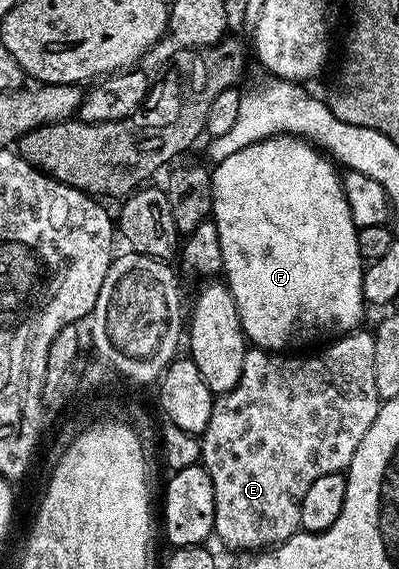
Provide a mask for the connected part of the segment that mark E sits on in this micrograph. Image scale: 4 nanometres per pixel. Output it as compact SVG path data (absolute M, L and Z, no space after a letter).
M359 329L357 331L350 332L349 335L343 335L335 338L331 347L326 347L323 351L318 351L315 355L290 355L294 353L271 353L262 350L260 347L251 346L244 353L244 369L240 369L240 381L232 388L228 393L217 396L212 405L212 417L208 421L208 429L202 432L200 436L200 442L202 445L202 458L200 460L201 466L205 467L208 477L212 477L212 489L214 490L214 535L216 539L219 539L226 547L231 547L234 551L250 551L246 553L257 553L267 550L271 547L278 546L279 543L288 541L294 535L299 534L302 522L300 521L300 505L304 501L304 493L308 493L308 488L312 485L312 481L317 481L319 477L324 477L324 473L336 473L337 471L345 472L350 466L352 457L356 453L356 449L360 445L360 441L364 441L364 433L368 433L368 429L372 425L372 421L376 421L376 413L380 406L380 400L378 397L378 390L376 389L376 345L374 344L373 334L366 329Z

